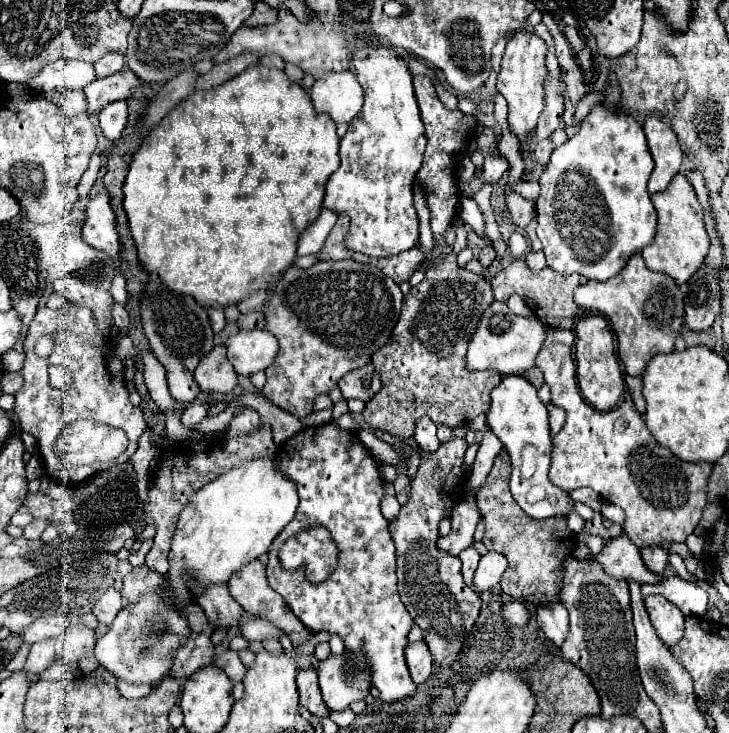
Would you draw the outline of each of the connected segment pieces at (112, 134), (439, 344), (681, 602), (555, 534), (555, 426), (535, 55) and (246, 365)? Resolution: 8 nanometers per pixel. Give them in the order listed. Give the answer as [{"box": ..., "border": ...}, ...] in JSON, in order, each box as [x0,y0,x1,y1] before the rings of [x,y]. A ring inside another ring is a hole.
[{"box":[100,99,128,141],"border":[[[124,99],[114,101],[100,111],[100,127],[110,141],[120,139],[126,123],[128,123],[128,103]]]},{"box":[362,253,502,437],"border":[[[454,253],[446,255],[438,265],[428,267],[422,283],[412,287],[404,297],[402,313],[392,337],[372,357],[372,363],[382,379],[382,389],[366,403],[362,419],[378,431],[386,431],[396,437],[414,437],[414,425],[420,417],[424,417],[424,413],[436,425],[442,423],[450,429],[472,421],[480,413],[486,413],[490,391],[500,383],[502,375],[492,370],[470,371],[466,367],[466,347],[480,321],[480,313],[484,313],[492,301],[494,295],[490,283],[482,275],[458,267]]]},{"box":[642,575,708,617],"border":[[[672,575],[672,577],[666,577],[664,581],[660,581],[658,585],[642,585],[644,597],[648,597],[652,593],[658,593],[658,595],[666,597],[668,601],[672,601],[678,609],[682,609],[682,613],[686,617],[706,615],[708,595],[698,583],[684,581],[676,575]]]},{"box":[476,449,576,605],"border":[[[502,449],[494,459],[494,467],[486,479],[486,483],[476,491],[476,507],[480,517],[486,523],[482,543],[488,551],[498,551],[508,559],[508,569],[502,575],[500,587],[506,595],[518,601],[530,601],[534,605],[556,603],[560,597],[562,583],[562,563],[576,549],[576,533],[572,533],[566,525],[566,517],[556,515],[544,521],[536,521],[522,513],[520,505],[516,505],[510,489],[510,457]]]},{"box":[548,403,566,435],"border":[[[548,403],[548,409],[550,409],[550,435],[558,435],[558,431],[564,427],[564,421],[566,421],[566,413],[556,407],[554,403]]]},{"box":[496,29,548,171],"border":[[[524,29],[516,31],[510,37],[510,41],[506,43],[504,57],[502,57],[502,71],[498,75],[496,89],[508,101],[508,125],[510,125],[512,133],[520,139],[520,153],[524,157],[526,171],[530,171],[530,167],[532,167],[532,159],[530,159],[530,153],[528,153],[526,139],[528,139],[528,133],[536,127],[536,121],[538,121],[540,113],[544,111],[544,79],[546,79],[546,75],[548,75],[546,43],[538,35],[528,33]]]},{"box":[226,329,278,375],"border":[[[242,329],[226,341],[226,349],[228,361],[234,365],[234,371],[240,375],[252,375],[264,371],[274,363],[278,341],[264,329]]]}]

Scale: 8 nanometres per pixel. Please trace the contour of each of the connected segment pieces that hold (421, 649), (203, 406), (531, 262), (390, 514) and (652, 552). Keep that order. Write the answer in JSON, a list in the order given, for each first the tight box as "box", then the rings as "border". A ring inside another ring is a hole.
[{"box":[404,641,432,685],"border":[[[418,641],[410,647],[406,647],[404,657],[406,657],[406,665],[408,665],[412,681],[416,685],[424,683],[430,677],[430,669],[432,669],[432,657],[430,657],[430,651],[424,645],[424,641]]]},{"box":[182,401,208,429],"border":[[[194,401],[192,405],[188,405],[184,409],[184,413],[182,413],[182,425],[188,427],[188,429],[196,429],[196,425],[204,419],[206,411],[208,411],[208,403]]]},{"box":[524,251,546,271],"border":[[[528,251],[524,261],[526,261],[526,265],[528,265],[532,271],[540,271],[540,269],[544,269],[544,267],[546,267],[546,260],[542,251],[538,251],[538,253]]]},{"box":[382,495,400,521],"border":[[[386,495],[386,497],[382,499],[382,515],[384,515],[384,519],[386,519],[386,521],[392,521],[392,519],[398,515],[398,511],[400,511],[400,503],[396,501],[396,497]]]},{"box":[640,547,668,573],"border":[[[644,547],[640,549],[642,553],[642,561],[644,565],[652,571],[652,573],[662,573],[668,565],[668,551],[664,547]]]}]

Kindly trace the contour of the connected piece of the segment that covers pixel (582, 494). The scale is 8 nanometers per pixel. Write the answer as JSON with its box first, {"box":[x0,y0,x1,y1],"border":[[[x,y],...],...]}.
{"box":[570,487,602,511],"border":[[[590,487],[574,489],[574,491],[570,491],[570,497],[572,497],[574,501],[580,501],[580,503],[584,503],[584,505],[592,507],[594,511],[600,511],[600,507],[602,507],[602,501],[598,501],[596,493],[594,493]]]}

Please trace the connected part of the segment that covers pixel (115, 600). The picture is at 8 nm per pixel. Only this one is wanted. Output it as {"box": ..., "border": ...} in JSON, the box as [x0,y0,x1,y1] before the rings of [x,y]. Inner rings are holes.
{"box":[92,587,122,625],"border":[[[110,587],[110,589],[96,601],[92,613],[96,615],[98,623],[110,625],[120,609],[122,609],[122,597],[120,597],[120,593],[118,593],[114,587]]]}

